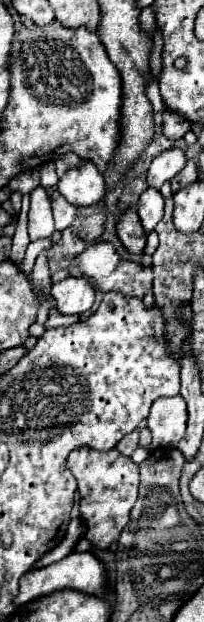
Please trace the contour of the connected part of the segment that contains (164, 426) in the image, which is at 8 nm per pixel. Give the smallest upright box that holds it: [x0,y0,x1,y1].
[146,396,186,448]

